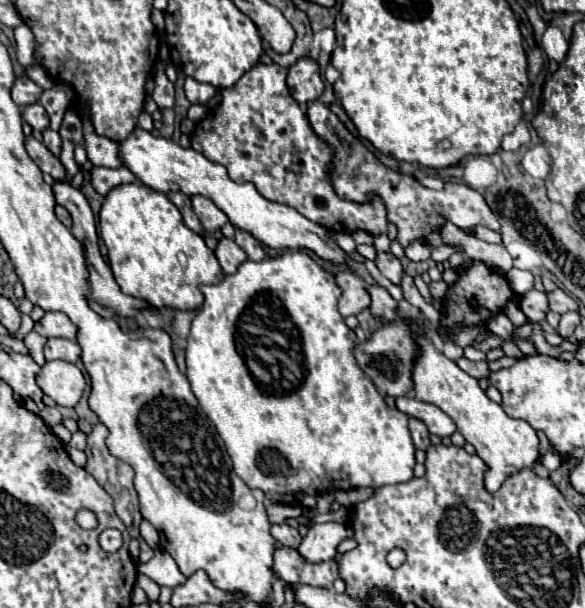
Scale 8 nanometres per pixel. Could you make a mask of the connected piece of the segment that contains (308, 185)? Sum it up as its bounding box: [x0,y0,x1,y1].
[191,64,387,236]

